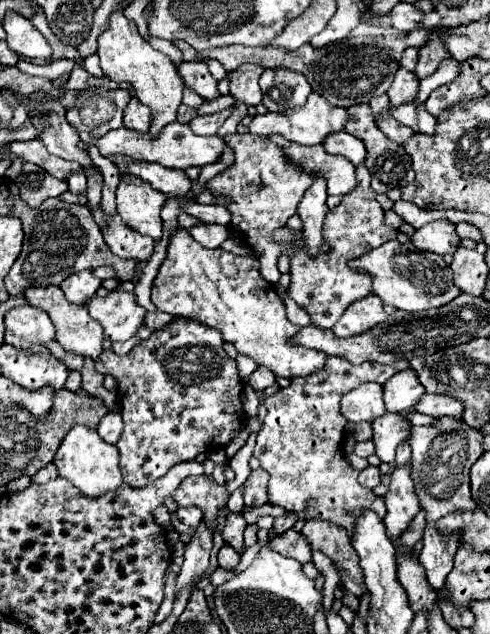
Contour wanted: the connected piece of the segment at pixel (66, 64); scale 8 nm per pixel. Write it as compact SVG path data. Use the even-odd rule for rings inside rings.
M55 59L47 65L33 65L33 63L27 63L27 61L19 61L17 67L27 73L27 75L37 75L37 77L47 77L49 81L55 81L55 79L61 79L65 75L69 75L75 67L75 63L71 59Z

